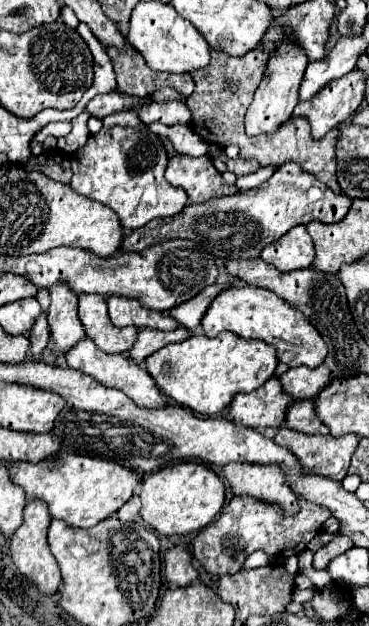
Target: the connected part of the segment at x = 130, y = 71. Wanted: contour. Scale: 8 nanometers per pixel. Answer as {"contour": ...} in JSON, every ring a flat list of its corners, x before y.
{"contour":[[106,50,116,72,118,88,130,96,146,98,154,90,164,86,178,90,184,98,188,98,194,90,194,82,190,74,170,74,170,72,156,72,150,70,144,58,134,50]]}

